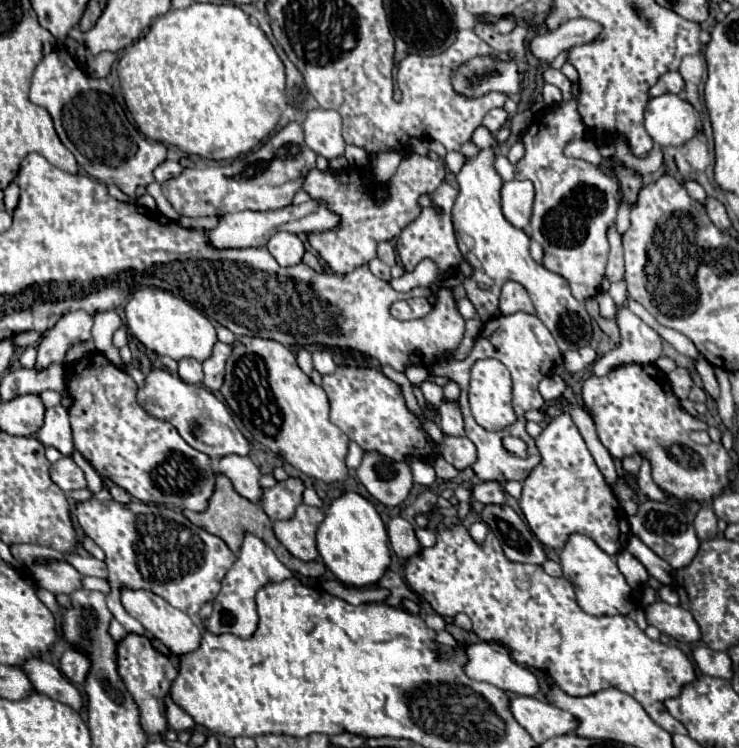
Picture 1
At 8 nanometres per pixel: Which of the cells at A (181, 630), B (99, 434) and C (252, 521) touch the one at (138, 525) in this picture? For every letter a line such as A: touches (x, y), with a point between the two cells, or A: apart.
A: touches (157, 596)
B: touches (157, 504)
C: touches (209, 532)

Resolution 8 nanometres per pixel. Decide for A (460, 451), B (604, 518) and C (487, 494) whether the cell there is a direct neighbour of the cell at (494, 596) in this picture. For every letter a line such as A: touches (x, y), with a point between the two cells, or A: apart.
A: apart
B: apart
C: apart

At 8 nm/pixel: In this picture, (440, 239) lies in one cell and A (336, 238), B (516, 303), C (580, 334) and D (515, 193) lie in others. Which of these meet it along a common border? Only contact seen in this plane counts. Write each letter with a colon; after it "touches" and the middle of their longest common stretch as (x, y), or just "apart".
A: touches (419, 206)
B: apart
C: touches (453, 225)
D: apart

